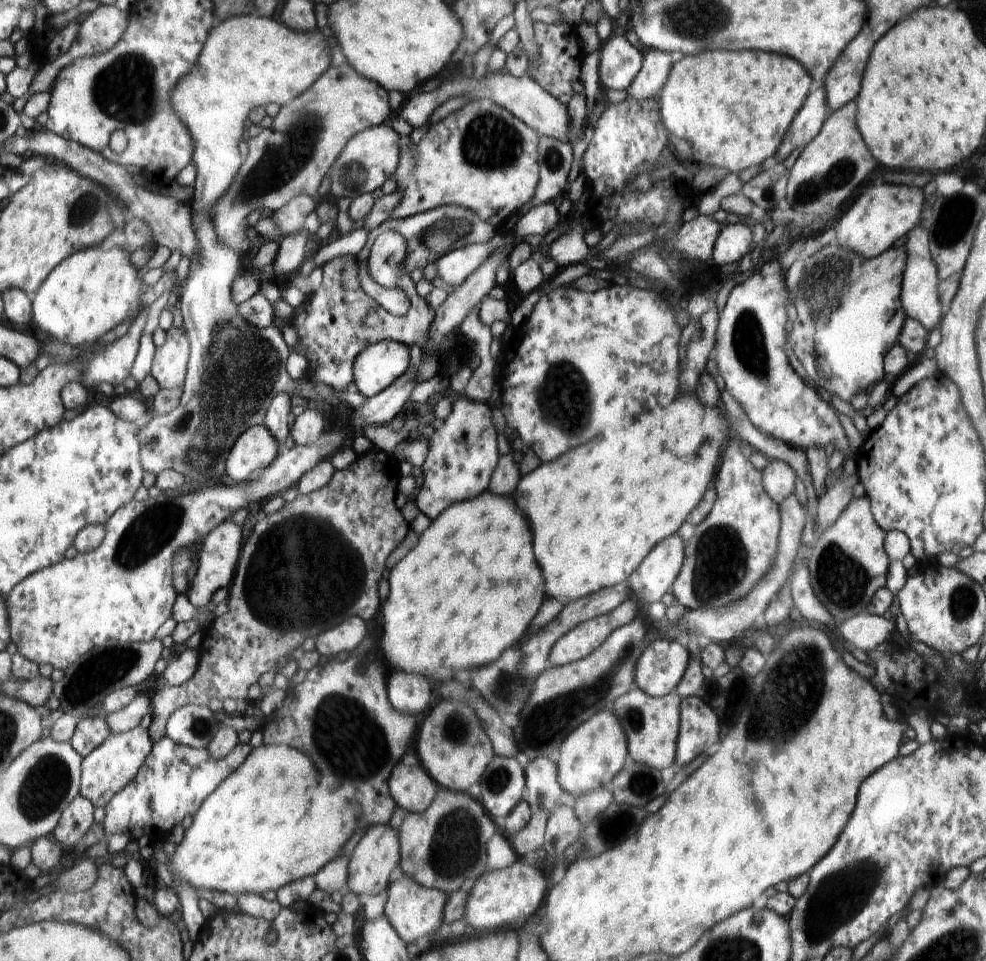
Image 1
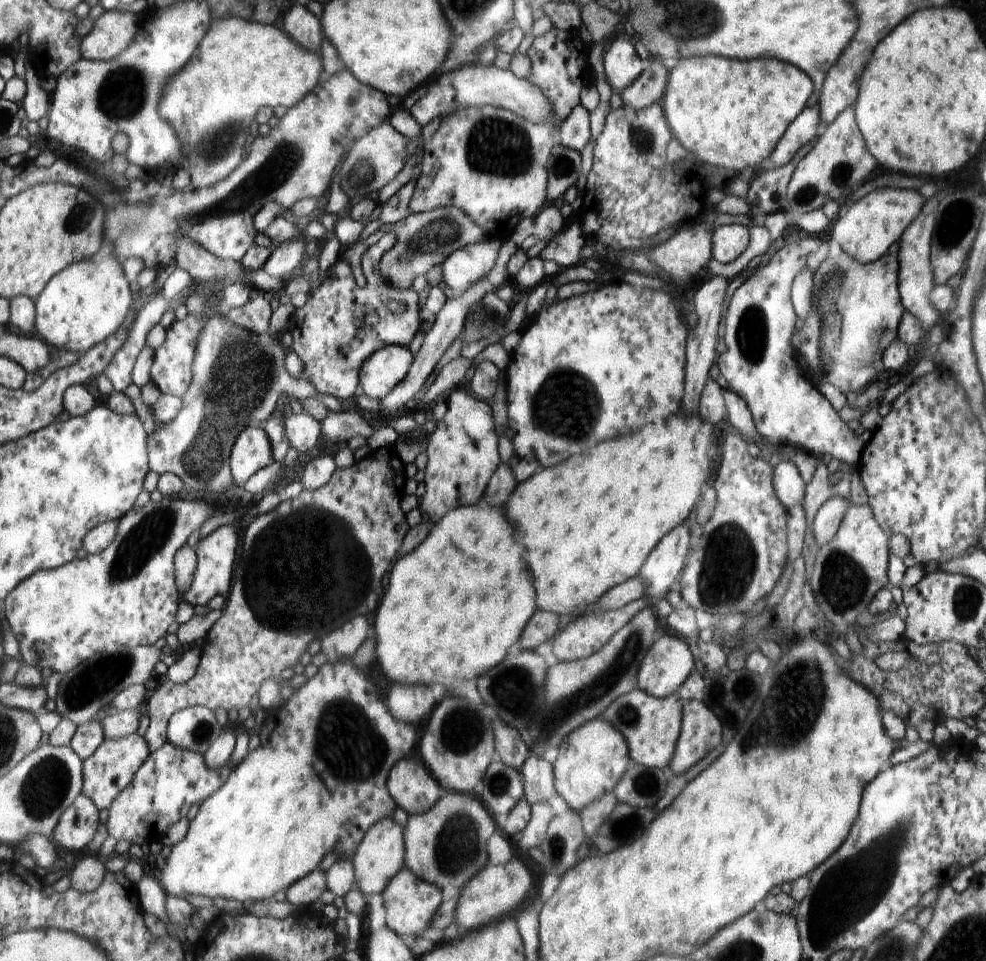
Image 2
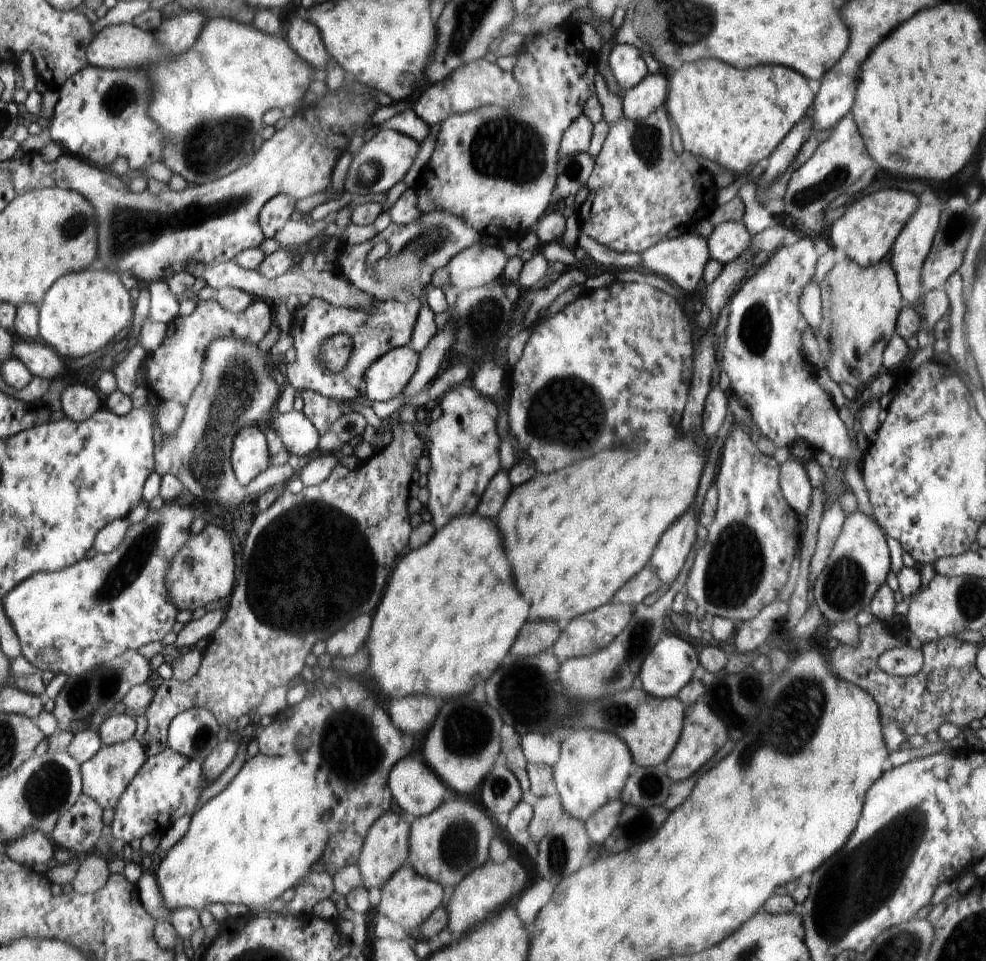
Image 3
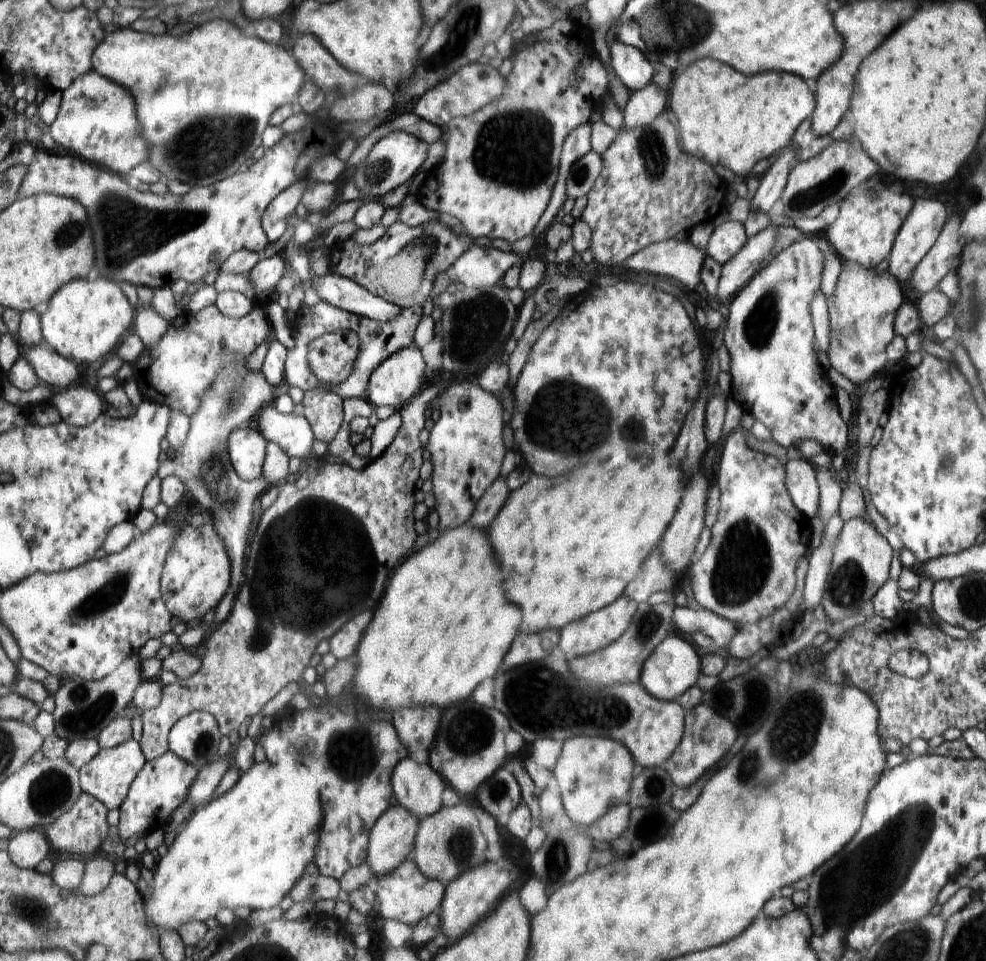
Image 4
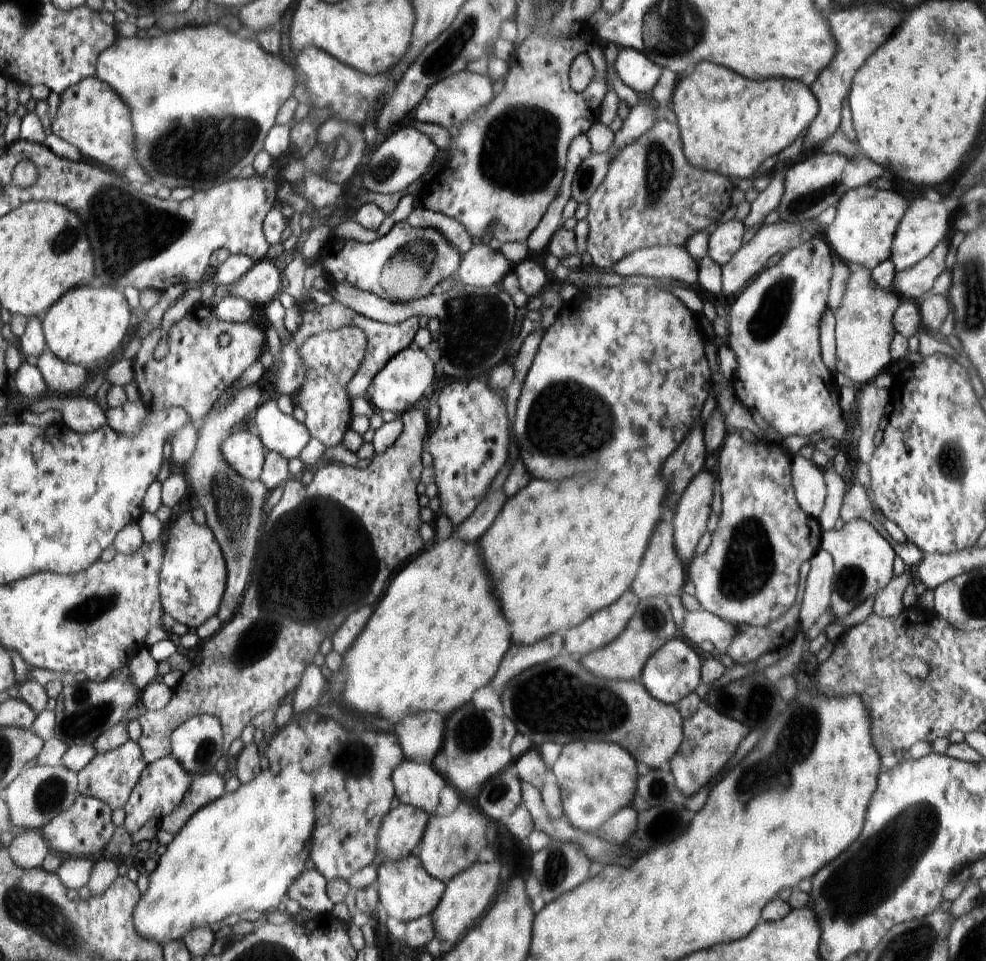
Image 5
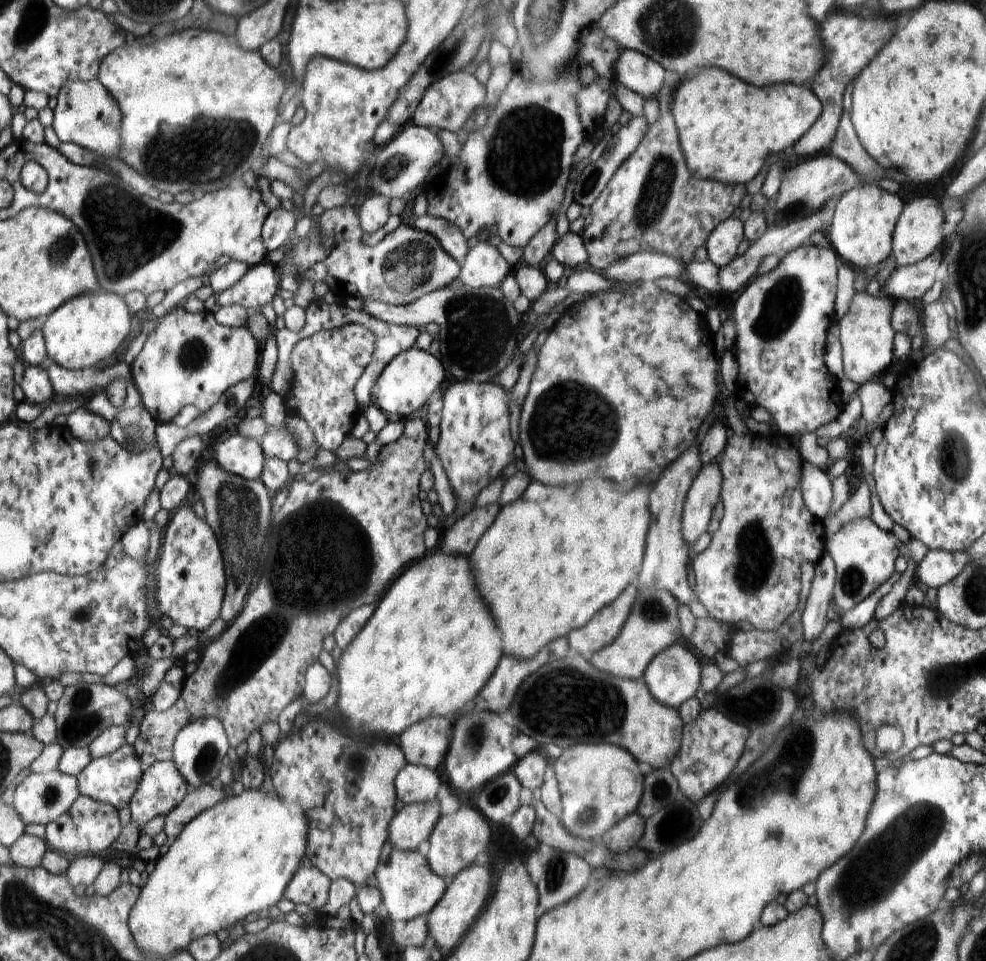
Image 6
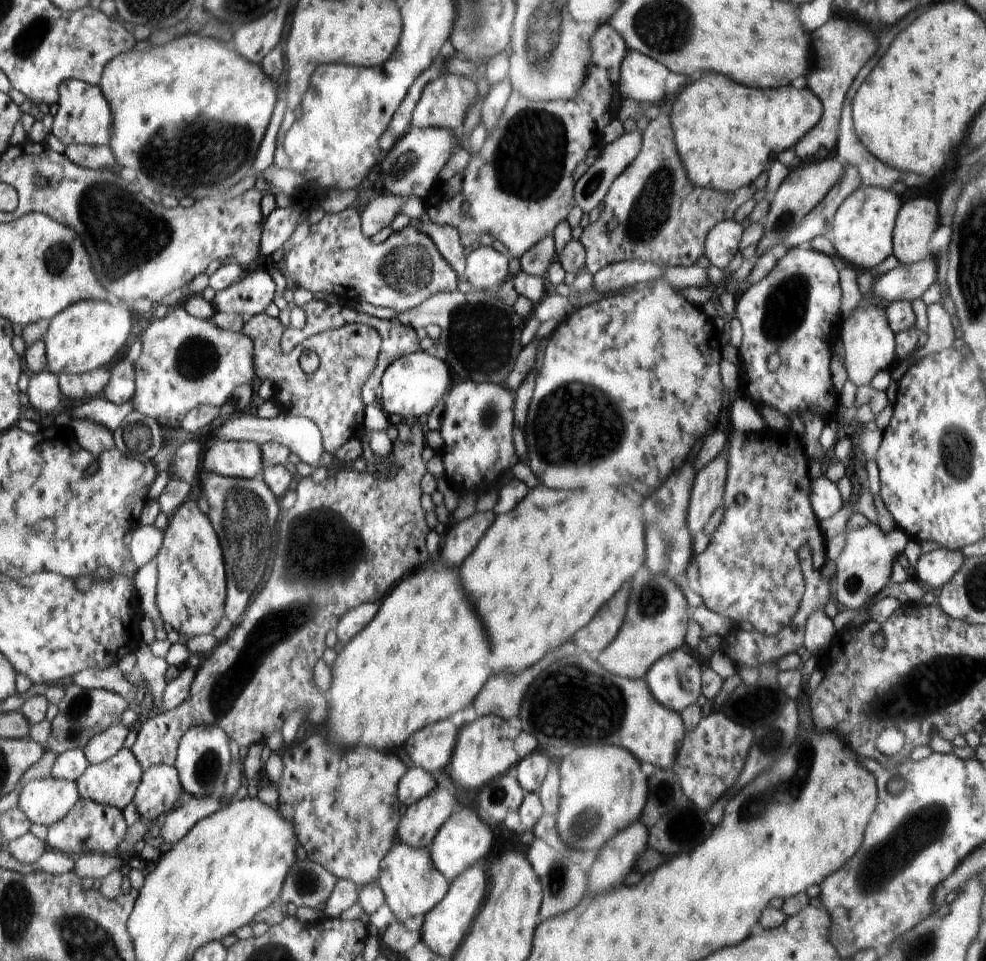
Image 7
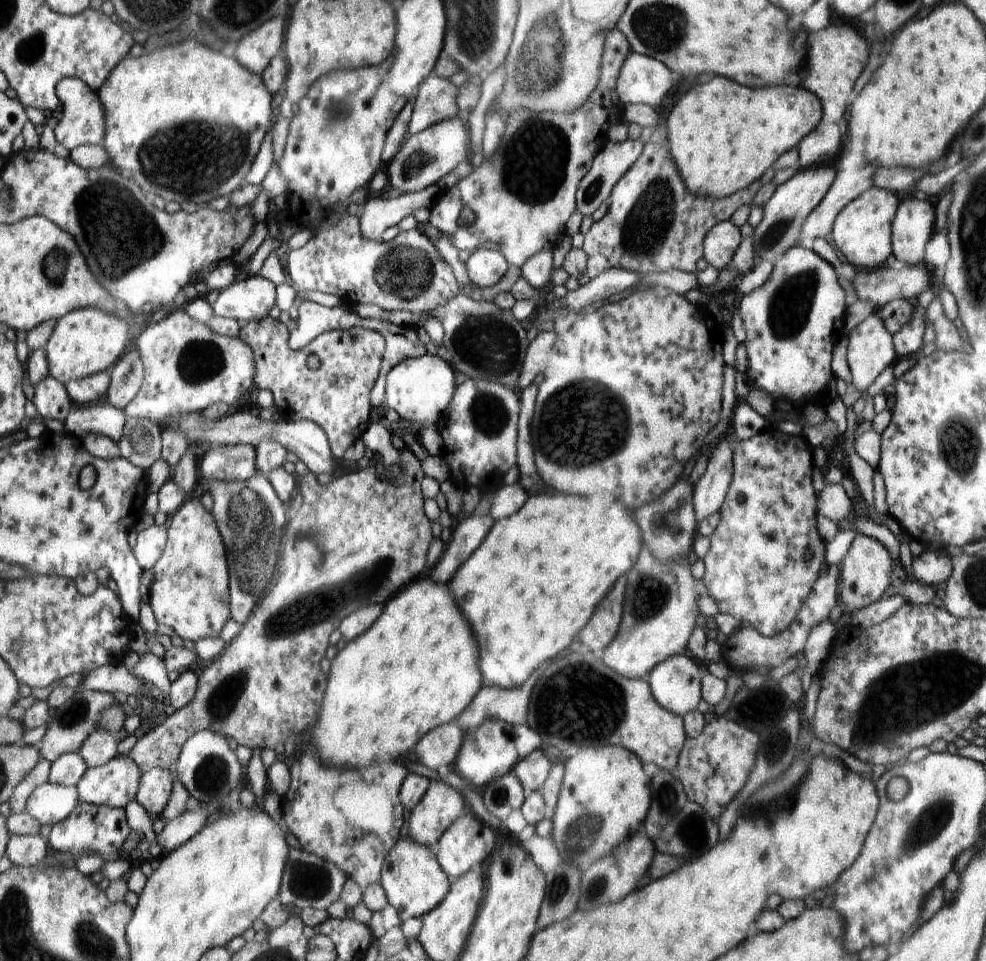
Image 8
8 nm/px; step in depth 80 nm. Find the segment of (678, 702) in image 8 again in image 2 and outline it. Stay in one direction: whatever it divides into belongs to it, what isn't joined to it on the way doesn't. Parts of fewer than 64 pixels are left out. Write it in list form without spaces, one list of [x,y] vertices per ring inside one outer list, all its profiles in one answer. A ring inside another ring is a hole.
[[[664,633],[651,647],[638,673],[638,686],[654,697],[674,695],[688,680],[694,668],[690,648]]]

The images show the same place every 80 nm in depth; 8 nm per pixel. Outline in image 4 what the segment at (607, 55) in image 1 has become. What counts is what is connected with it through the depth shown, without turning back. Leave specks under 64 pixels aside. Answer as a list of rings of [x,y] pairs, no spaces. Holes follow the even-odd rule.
[[[615,40],[612,44],[611,64],[622,84],[630,92],[645,89],[652,82],[654,68],[636,47]]]

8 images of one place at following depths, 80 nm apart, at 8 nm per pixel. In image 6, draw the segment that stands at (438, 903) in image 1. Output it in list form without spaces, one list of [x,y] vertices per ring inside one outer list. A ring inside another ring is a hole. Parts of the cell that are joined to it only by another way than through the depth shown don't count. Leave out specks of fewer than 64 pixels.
[[[389,849],[386,852],[385,857],[378,863],[373,881],[379,888],[382,904],[385,904],[389,918],[394,922],[408,922],[430,914],[448,888],[448,881],[431,869],[424,852],[400,849]]]

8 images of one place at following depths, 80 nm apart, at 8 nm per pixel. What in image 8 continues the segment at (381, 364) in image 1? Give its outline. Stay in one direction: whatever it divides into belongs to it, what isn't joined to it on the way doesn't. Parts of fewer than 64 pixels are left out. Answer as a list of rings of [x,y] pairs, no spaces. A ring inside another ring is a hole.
[[[428,353],[420,358],[409,358],[388,374],[385,390],[387,409],[392,408],[408,422],[418,422],[424,429],[440,420],[456,390],[454,372],[440,356]]]

